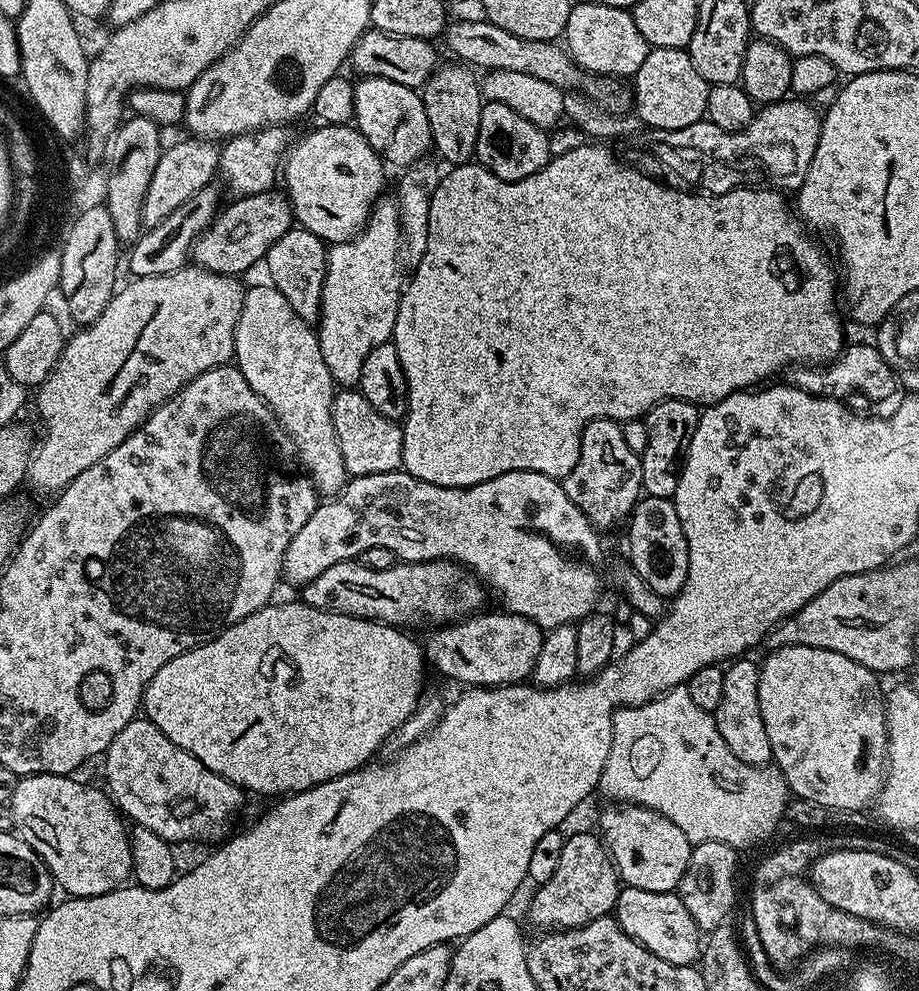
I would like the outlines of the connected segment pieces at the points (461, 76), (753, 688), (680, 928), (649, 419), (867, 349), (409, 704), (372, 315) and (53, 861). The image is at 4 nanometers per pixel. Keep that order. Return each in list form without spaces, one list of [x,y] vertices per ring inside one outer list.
[[[451,62],[452,64],[441,63],[433,72],[432,77],[422,89],[424,98],[424,109],[430,122],[430,134],[432,135],[432,148],[435,155],[441,161],[445,160],[445,165],[455,166],[457,164],[467,164],[476,155],[476,143],[478,142],[478,118],[482,118],[482,110],[486,100],[482,95],[481,81],[477,73],[469,65],[463,62]]]
[[[737,658],[724,668],[722,682],[722,702],[718,702],[718,710],[714,713],[718,734],[722,734],[722,742],[730,746],[730,754],[747,764],[768,766],[773,763],[770,750],[770,738],[766,738],[766,726],[762,723],[762,710],[758,710],[758,674],[757,661],[752,658]]]
[[[621,887],[614,915],[618,926],[634,938],[650,954],[658,954],[671,964],[695,965],[702,951],[702,933],[700,927],[690,918],[686,906],[682,906],[682,898],[676,892],[655,892],[654,890],[638,890]]]
[[[663,400],[643,417],[647,443],[644,452],[640,454],[640,465],[642,466],[642,489],[647,495],[667,500],[675,497],[680,471],[690,450],[690,438],[694,438],[694,430],[698,430],[700,414],[701,409],[697,405],[685,400]]]
[[[875,343],[852,344],[845,347],[835,360],[823,366],[796,366],[791,369],[790,383],[793,388],[800,388],[806,394],[825,396],[831,400],[844,400],[851,392],[861,392],[868,400],[888,400],[898,389],[896,375],[891,366],[882,358]]]
[[[303,602],[276,603],[269,603],[267,608],[260,608],[254,614],[242,618],[242,622],[234,622],[234,626],[222,630],[222,634],[218,634],[213,640],[186,650],[186,654],[178,654],[178,658],[170,658],[170,662],[166,662],[166,666],[162,666],[162,670],[158,670],[154,678],[150,678],[144,691],[142,712],[149,722],[158,726],[158,730],[162,730],[162,734],[166,734],[166,738],[170,738],[170,742],[174,742],[174,746],[194,754],[194,758],[198,758],[202,766],[234,782],[245,793],[257,792],[260,796],[283,798],[293,792],[304,792],[316,784],[336,780],[339,776],[357,772],[359,768],[365,767],[375,757],[372,755],[383,746],[384,740],[391,741],[397,730],[415,714],[416,707],[425,695],[426,661],[421,645],[417,641],[415,644],[404,633],[407,631],[399,627],[382,624],[378,620],[363,620],[357,616],[318,610]]]
[[[381,198],[376,201],[371,214],[368,215],[368,223],[363,232],[359,232],[352,240],[333,244],[328,248],[327,272],[322,286],[318,335],[322,359],[326,362],[326,370],[330,370],[333,385],[344,390],[355,389],[362,378],[362,366],[365,364],[367,356],[373,350],[378,350],[378,346],[391,341],[402,295],[400,264],[402,265],[400,223],[398,222],[396,201],[392,198],[388,198],[388,200]]]
[[[22,776],[16,781],[10,807],[16,835],[42,858],[55,887],[69,897],[112,892],[133,875],[130,832],[107,791],[79,784],[72,776]]]

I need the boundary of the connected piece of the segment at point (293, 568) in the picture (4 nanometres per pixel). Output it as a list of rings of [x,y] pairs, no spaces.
[[[401,470],[386,474],[353,476],[335,496],[317,503],[314,514],[310,514],[310,518],[306,518],[306,526],[302,526],[302,530],[298,530],[298,534],[294,534],[294,542],[290,542],[284,555],[282,572],[290,583],[303,586],[309,584],[314,578],[318,578],[318,574],[322,574],[322,570],[330,570],[330,566],[334,566],[338,562],[356,560],[362,554],[362,550],[370,550],[373,546],[386,546],[386,550],[395,554],[397,561],[409,564],[427,560],[454,560],[457,564],[462,564],[465,568],[475,572],[491,591],[493,588],[500,595],[500,600],[504,603],[501,605],[507,611],[518,614],[522,618],[534,622],[539,628],[547,630],[563,624],[576,624],[592,612],[597,611],[599,604],[596,603],[600,600],[600,572],[596,569],[596,563],[600,560],[600,536],[601,533],[589,522],[586,514],[582,514],[582,510],[578,510],[578,506],[574,506],[574,502],[570,502],[563,483],[546,474],[538,474],[530,470],[514,470],[506,474],[498,474],[498,478],[478,482],[469,488],[447,488],[446,486],[434,486],[434,482],[422,482],[410,475],[409,472]]]

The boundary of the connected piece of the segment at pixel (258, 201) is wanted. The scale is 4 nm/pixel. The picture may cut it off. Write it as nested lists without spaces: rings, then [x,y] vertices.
[[[273,190],[233,199],[228,209],[217,215],[208,229],[192,241],[190,260],[197,268],[205,268],[223,276],[239,277],[268,255],[270,246],[294,227],[292,203],[283,191]]]

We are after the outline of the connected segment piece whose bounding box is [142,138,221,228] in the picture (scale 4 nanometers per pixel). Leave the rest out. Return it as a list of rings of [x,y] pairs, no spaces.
[[[187,138],[180,140],[163,149],[160,154],[158,167],[154,170],[154,178],[150,178],[150,188],[146,190],[146,202],[142,206],[142,218],[148,228],[158,226],[178,206],[182,206],[194,194],[198,194],[203,188],[209,187],[217,179],[220,170],[219,143],[205,138]]]

